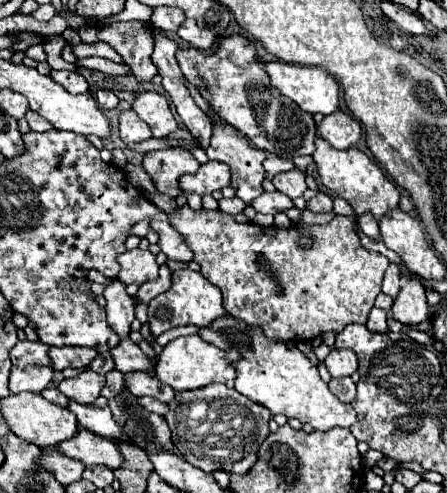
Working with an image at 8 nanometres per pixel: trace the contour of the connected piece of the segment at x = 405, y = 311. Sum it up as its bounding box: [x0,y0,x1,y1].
[392,280,430,326]

